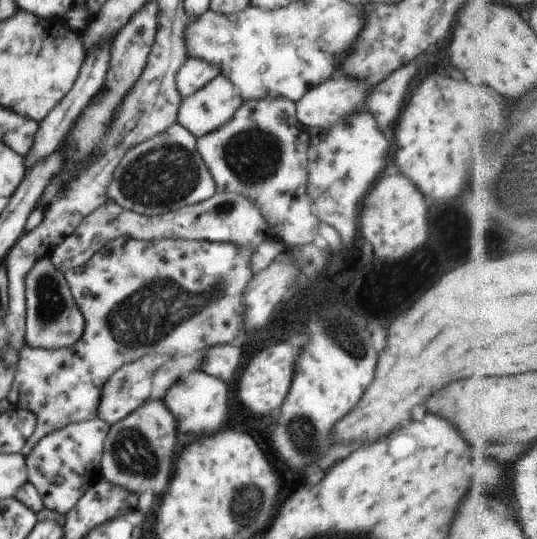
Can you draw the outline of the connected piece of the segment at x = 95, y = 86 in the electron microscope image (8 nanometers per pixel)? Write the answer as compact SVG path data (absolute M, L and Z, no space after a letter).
M108 42L102 50L96 50L94 54L87 54L86 60L80 69L76 82L72 85L72 88L68 91L68 94L64 95L62 100L56 104L56 106L44 117L44 120L40 122L40 130L36 134L36 142L30 150L30 154L26 156L26 166L30 168L36 160L44 160L44 158L50 158L52 152L56 152L68 132L70 132L76 118L82 114L82 110L88 106L88 102L92 100L92 96L96 96L100 91L100 88L104 86L104 78L106 78L106 72L108 72L108 66L110 66L110 46L112 42Z

